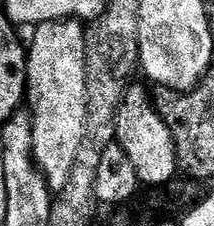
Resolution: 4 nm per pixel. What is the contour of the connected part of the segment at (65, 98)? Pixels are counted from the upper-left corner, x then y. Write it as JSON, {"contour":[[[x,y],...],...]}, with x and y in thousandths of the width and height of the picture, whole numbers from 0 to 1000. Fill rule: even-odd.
{"contour":[[[369,80],[234,88],[182,106],[168,119],[178,159],[159,173],[159,226],[150,208],[121,270],[131,420],[145,442],[164,438],[159,465],[150,460],[159,681],[192,690],[187,712],[215,735],[220,801],[257,850],[299,836],[299,810],[322,788],[383,615],[383,509],[402,509],[402,407],[411,407],[397,354],[397,137],[393,102]]]}

